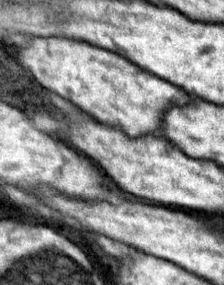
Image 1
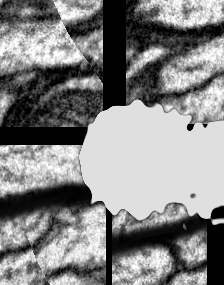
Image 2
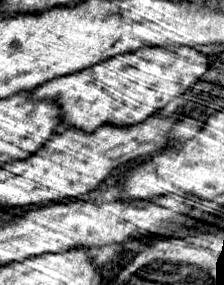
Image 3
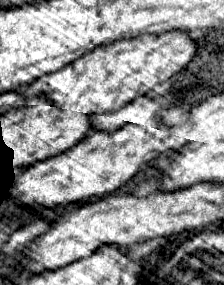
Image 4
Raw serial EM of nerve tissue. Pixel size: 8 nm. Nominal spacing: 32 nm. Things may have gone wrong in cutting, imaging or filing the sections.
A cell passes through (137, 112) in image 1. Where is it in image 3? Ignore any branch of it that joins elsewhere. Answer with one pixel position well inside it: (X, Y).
(120, 92)

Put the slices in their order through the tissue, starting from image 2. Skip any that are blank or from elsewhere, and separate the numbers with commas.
2, 4, 3, 1

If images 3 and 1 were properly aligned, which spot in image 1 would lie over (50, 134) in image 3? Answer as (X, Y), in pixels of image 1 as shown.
(165, 135)

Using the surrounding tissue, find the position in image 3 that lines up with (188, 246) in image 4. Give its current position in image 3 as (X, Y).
(147, 255)

